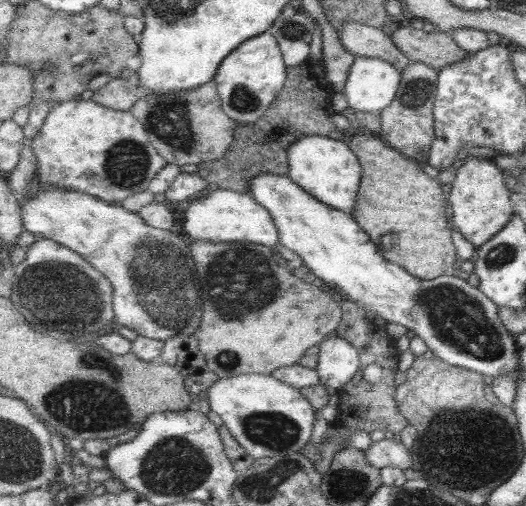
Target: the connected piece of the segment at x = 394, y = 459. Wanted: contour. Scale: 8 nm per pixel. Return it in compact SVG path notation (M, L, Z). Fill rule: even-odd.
M381 439L371 443L371 447L365 451L365 456L377 468L389 468L389 466L407 470L413 466L411 448L406 446L406 441L396 442L393 439Z

